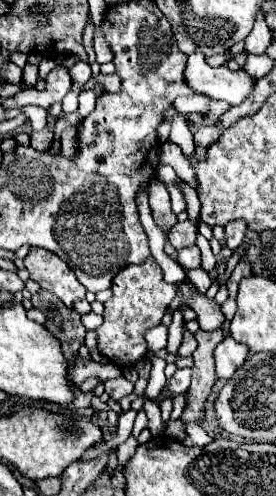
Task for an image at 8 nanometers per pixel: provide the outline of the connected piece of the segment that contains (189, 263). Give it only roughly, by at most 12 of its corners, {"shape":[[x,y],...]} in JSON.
{"shape":[[197,244],[179,250],[177,260],[185,268],[201,266]]}

